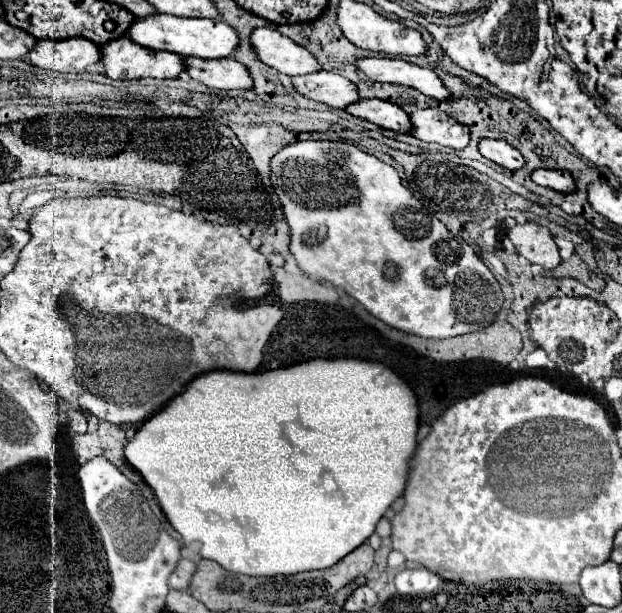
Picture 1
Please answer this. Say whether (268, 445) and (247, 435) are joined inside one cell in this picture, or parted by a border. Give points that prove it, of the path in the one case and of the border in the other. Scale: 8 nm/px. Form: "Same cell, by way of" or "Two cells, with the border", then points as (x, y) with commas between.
Same cell, by way of (255, 440)

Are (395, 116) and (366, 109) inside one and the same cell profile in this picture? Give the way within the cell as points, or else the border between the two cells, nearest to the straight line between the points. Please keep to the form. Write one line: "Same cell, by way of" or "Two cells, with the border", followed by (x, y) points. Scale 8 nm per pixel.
Same cell, by way of (389, 113), (377, 117)

